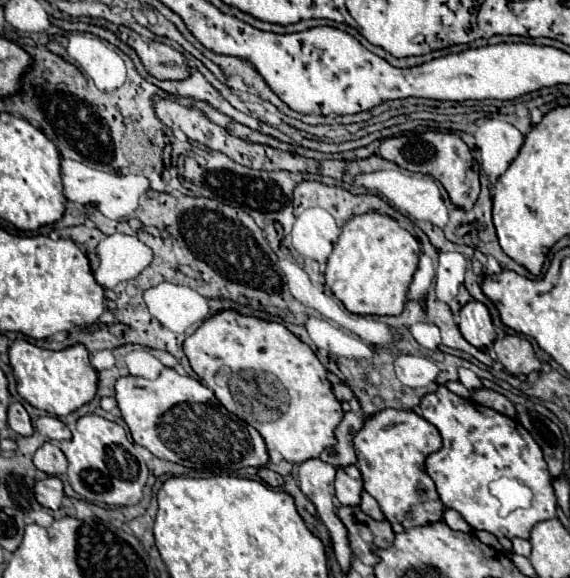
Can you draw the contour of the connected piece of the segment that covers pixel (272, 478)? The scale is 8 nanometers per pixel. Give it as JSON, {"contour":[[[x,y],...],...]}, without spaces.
{"contour":[[[260,467],[260,469],[258,469],[258,477],[260,477],[264,483],[268,483],[270,487],[282,487],[282,483],[284,483],[282,475],[278,475],[276,471],[270,471],[270,469],[266,469],[266,467]]]}

